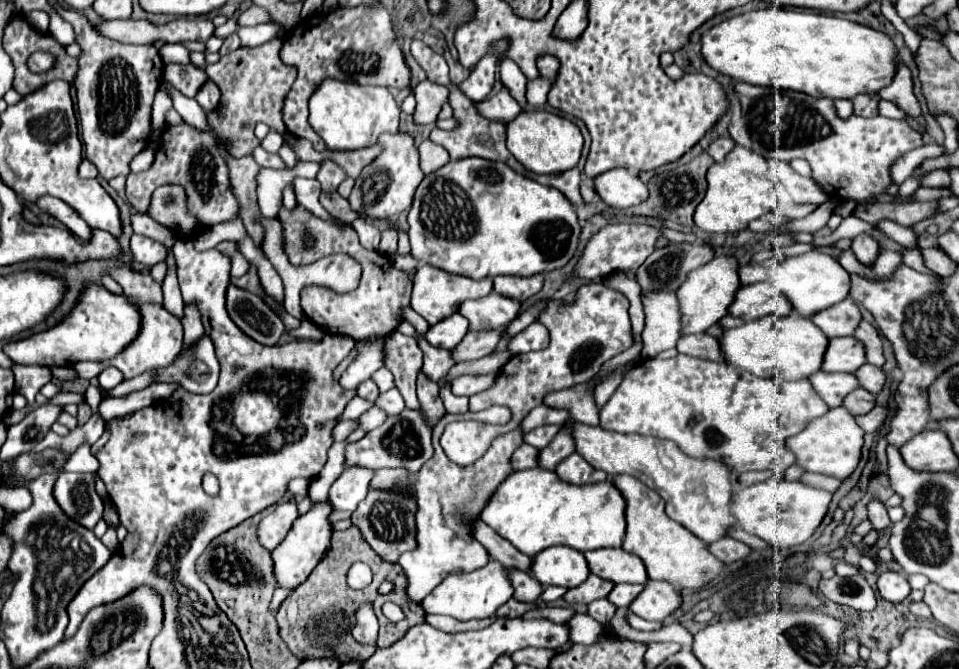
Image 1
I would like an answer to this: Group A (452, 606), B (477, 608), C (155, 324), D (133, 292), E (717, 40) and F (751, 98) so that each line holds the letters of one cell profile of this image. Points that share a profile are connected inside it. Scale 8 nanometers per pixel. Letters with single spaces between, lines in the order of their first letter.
A B
C
D
E
F

